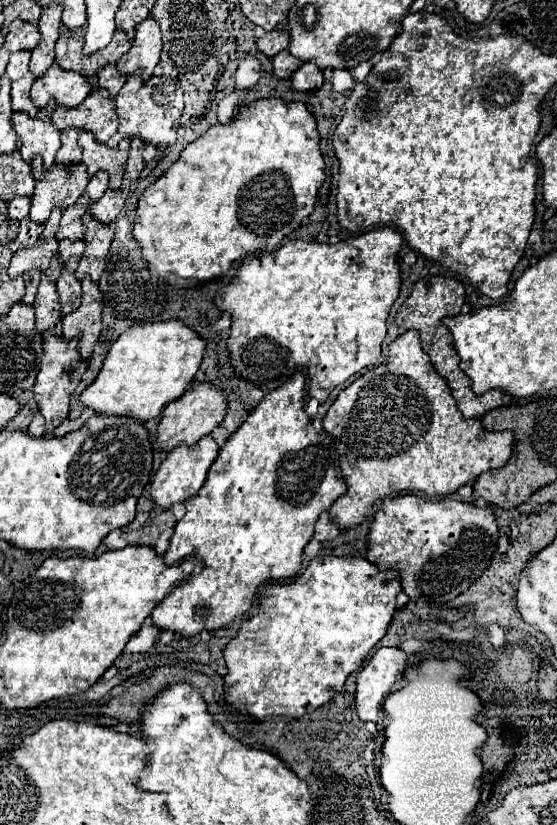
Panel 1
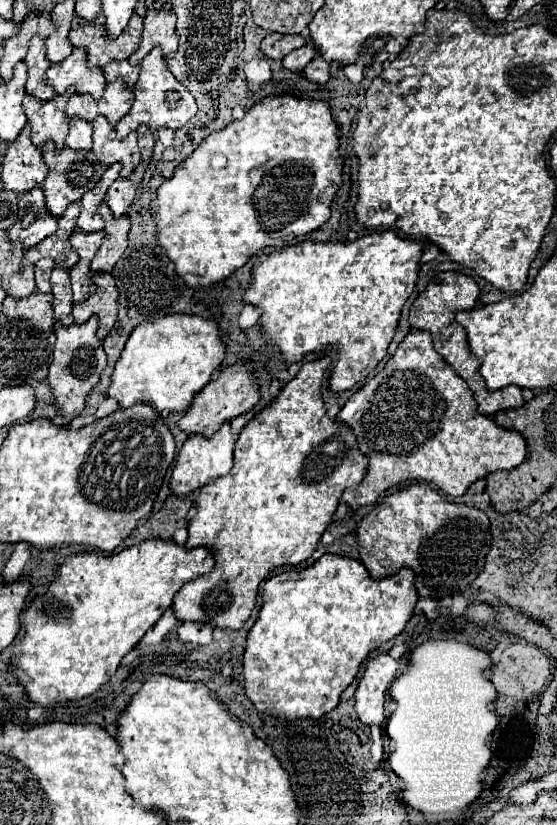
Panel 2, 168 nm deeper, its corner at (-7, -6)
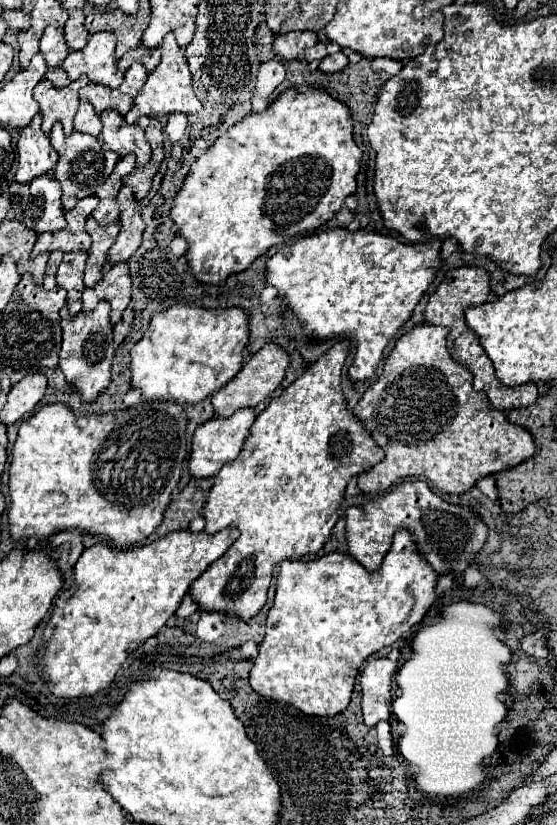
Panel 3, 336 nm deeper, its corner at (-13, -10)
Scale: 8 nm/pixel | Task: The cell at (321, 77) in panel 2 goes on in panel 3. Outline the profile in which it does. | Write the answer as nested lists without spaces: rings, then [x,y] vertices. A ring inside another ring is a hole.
[[[336,52],[336,54],[332,54],[332,56],[322,58],[320,70],[322,70],[322,72],[340,72],[340,70],[346,68],[346,64],[348,64],[346,54],[344,54],[344,52]]]

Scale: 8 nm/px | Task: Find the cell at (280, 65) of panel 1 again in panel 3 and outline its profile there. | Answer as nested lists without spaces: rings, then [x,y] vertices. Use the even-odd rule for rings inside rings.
[[[318,42],[316,46],[312,46],[312,48],[306,48],[306,52],[302,54],[302,58],[304,58],[306,62],[312,62],[312,60],[322,60],[326,54],[328,54],[328,52],[326,52],[326,44]]]

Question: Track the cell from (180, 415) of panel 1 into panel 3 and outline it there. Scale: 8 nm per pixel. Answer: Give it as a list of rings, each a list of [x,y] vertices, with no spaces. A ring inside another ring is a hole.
[[[266,344],[264,348],[260,348],[254,356],[250,356],[244,362],[244,366],[236,374],[236,378],[232,378],[226,386],[222,386],[218,392],[214,392],[210,396],[216,414],[218,416],[230,416],[230,414],[234,414],[240,408],[246,408],[246,406],[254,408],[256,404],[260,404],[262,400],[268,398],[268,394],[272,394],[282,384],[288,366],[290,366],[290,356],[288,356],[288,352],[282,346]]]

